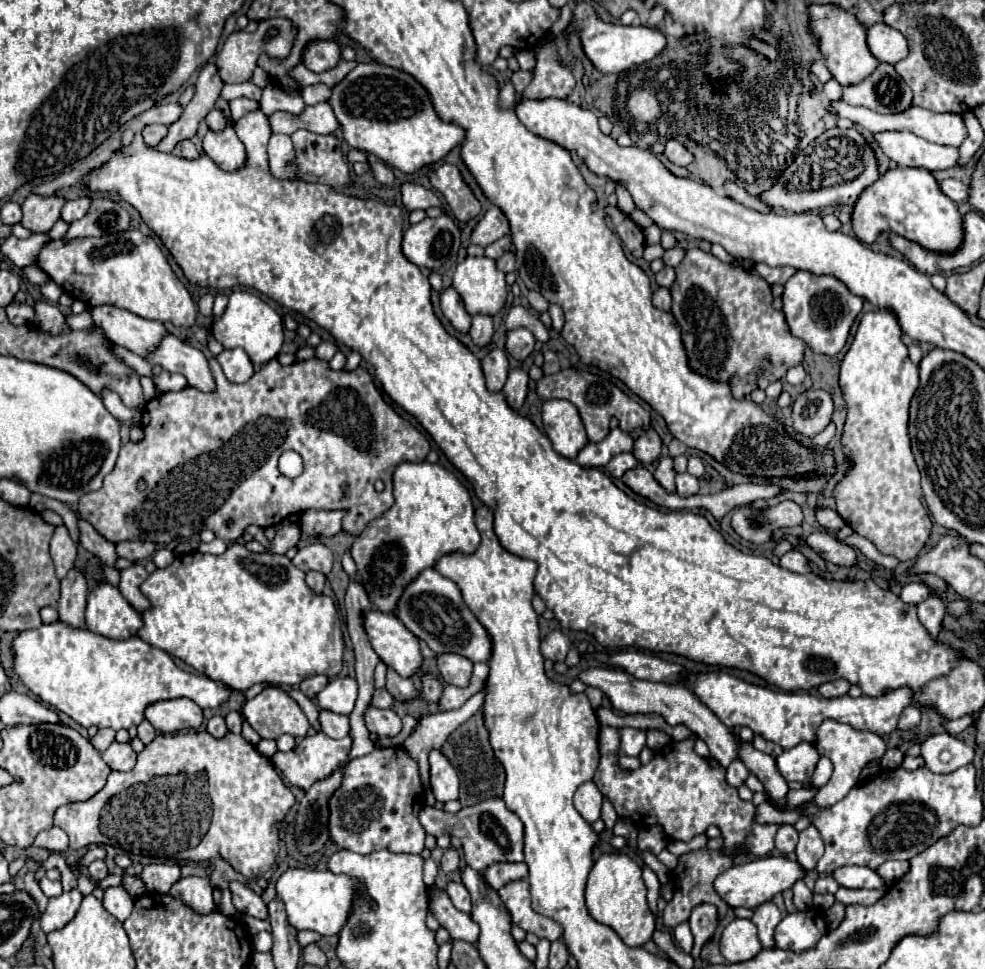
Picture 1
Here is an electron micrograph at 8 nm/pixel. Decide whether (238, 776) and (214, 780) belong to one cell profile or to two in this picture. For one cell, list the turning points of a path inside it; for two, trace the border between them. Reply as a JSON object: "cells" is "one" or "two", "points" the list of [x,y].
{"cells":"one","points":[[226,775]]}

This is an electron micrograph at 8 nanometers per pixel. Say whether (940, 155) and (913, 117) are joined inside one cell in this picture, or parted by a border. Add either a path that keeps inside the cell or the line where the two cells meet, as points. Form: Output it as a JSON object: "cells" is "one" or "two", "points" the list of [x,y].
{"cells":"two","points":[[875,133],[887,131],[912,132],[912,134],[916,134],[916,136],[920,136],[920,138],[924,138],[924,140],[934,144],[959,147]]}

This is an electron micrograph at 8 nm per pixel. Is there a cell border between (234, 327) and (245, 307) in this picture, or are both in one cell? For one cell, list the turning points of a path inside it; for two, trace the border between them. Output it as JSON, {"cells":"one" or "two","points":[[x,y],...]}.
{"cells":"one","points":[[240,319]]}

